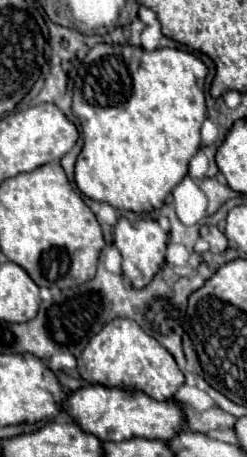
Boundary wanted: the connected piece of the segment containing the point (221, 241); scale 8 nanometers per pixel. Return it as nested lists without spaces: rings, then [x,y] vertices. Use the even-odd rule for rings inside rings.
[[[200,226],[200,236],[210,244],[210,252],[214,254],[220,254],[228,248],[228,240],[226,236],[216,228],[216,226]]]

